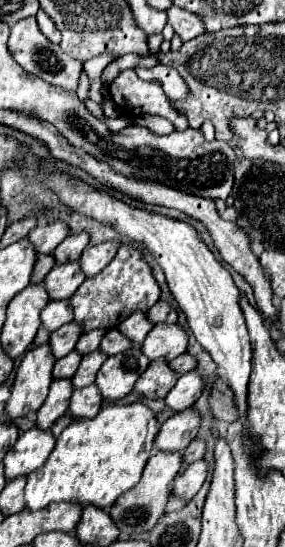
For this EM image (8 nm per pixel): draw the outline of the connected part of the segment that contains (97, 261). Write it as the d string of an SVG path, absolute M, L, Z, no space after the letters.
M103 242L97 246L87 246L79 258L79 264L81 264L81 270L85 272L85 276L87 278L97 276L113 260L117 248L119 248L119 244L115 244L115 242Z

